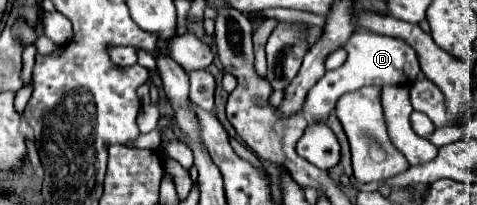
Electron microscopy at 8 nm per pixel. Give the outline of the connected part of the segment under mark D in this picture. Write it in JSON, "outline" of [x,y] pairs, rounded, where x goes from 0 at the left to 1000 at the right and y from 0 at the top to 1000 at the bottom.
{"outline":[[[740,156],[723,205],[727,293],[706,332],[677,361],[677,380],[648,439],[635,546],[648,556],[652,585],[686,585],[702,498],[715,459],[753,439],[761,420],[862,420],[883,371],[883,312],[874,254],[862,224],[849,224],[836,185],[816,185],[782,156]]]}

